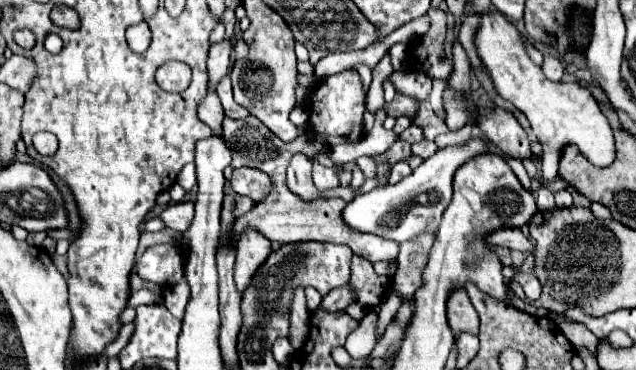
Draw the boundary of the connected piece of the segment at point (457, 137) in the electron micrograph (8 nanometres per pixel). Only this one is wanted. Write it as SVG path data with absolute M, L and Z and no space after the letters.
M466 123L462 129L458 131L450 131L450 133L444 133L444 135L438 135L434 139L434 143L438 147L447 147L450 145L460 145L466 143L471 138L472 133L472 123Z

